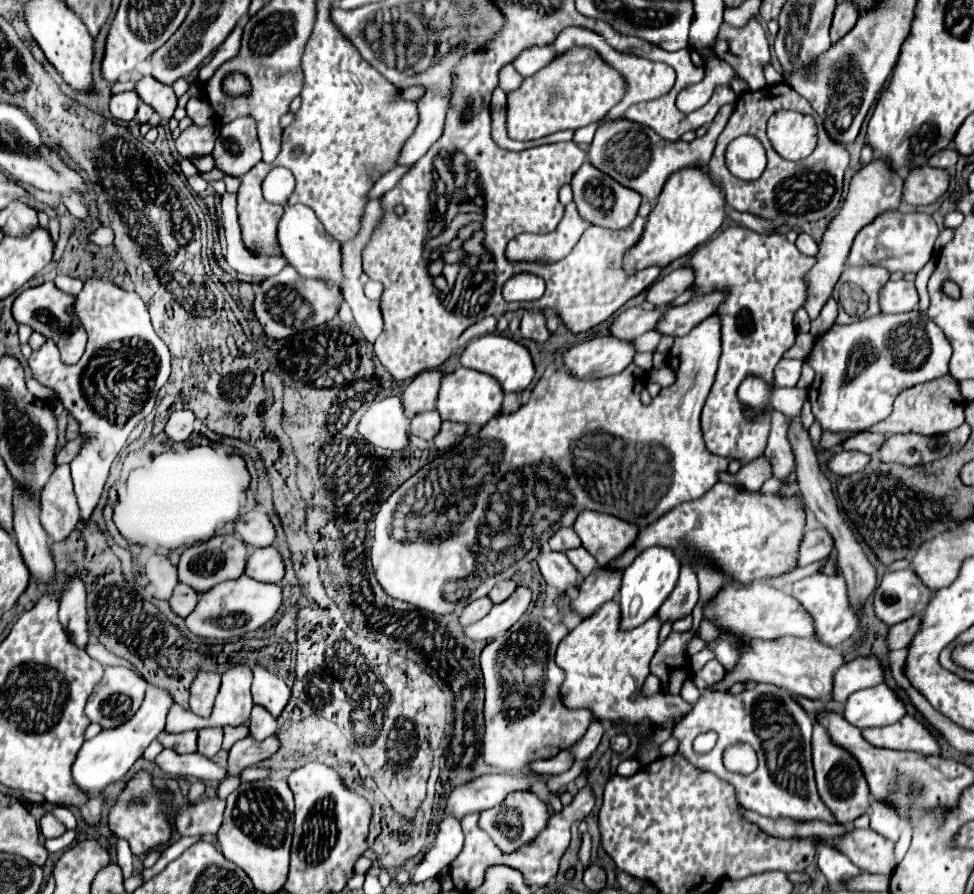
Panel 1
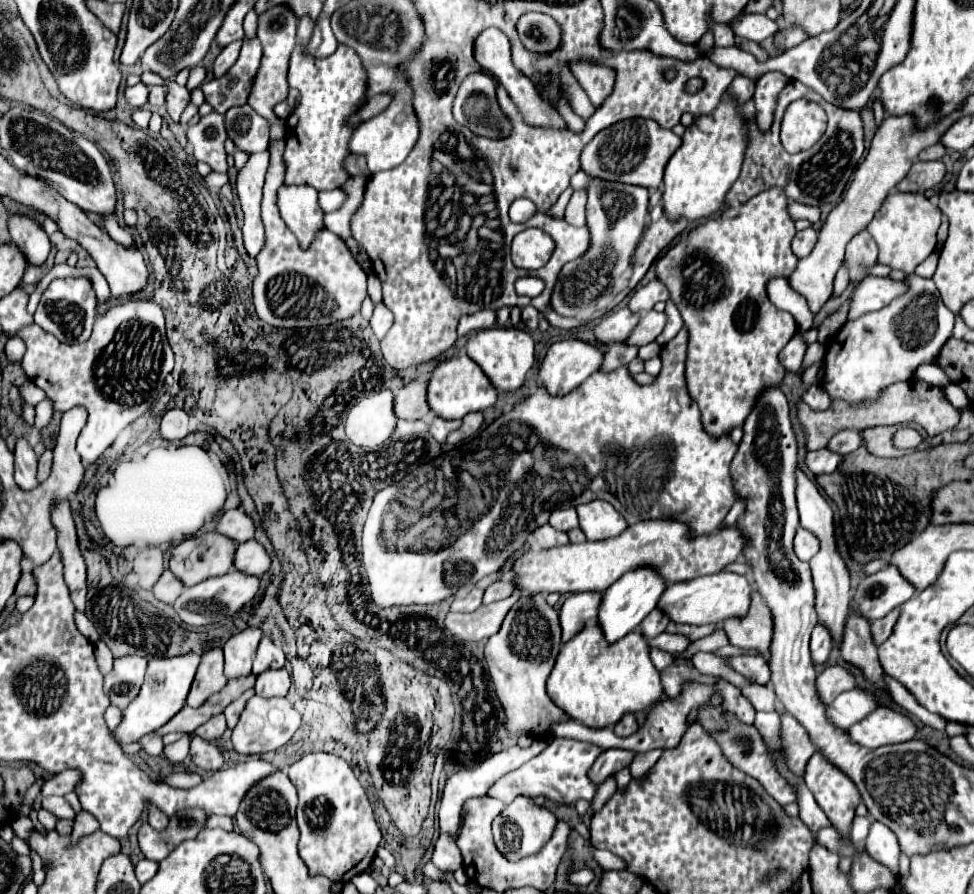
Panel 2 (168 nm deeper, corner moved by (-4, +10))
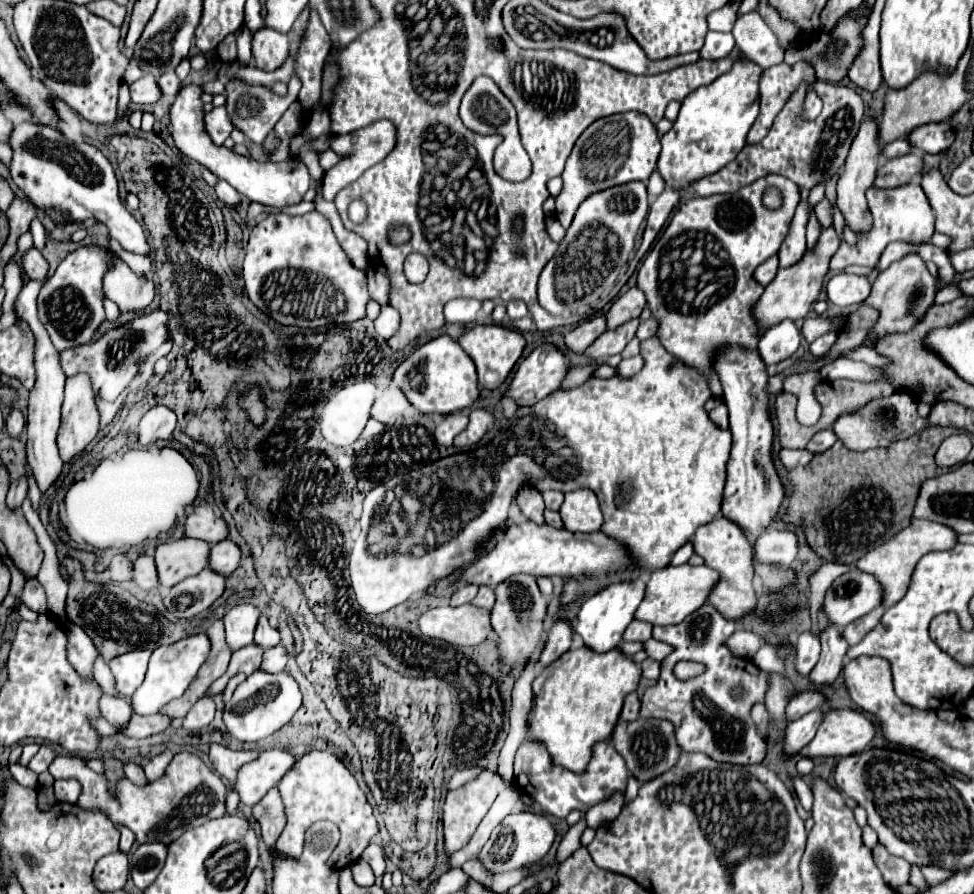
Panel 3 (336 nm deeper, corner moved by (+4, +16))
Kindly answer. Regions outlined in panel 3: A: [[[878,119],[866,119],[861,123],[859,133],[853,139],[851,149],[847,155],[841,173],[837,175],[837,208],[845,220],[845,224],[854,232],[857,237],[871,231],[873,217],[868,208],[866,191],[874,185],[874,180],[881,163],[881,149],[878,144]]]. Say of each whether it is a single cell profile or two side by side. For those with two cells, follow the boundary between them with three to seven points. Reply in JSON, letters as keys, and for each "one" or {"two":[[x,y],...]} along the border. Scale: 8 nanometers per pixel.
{"A":"one"}

